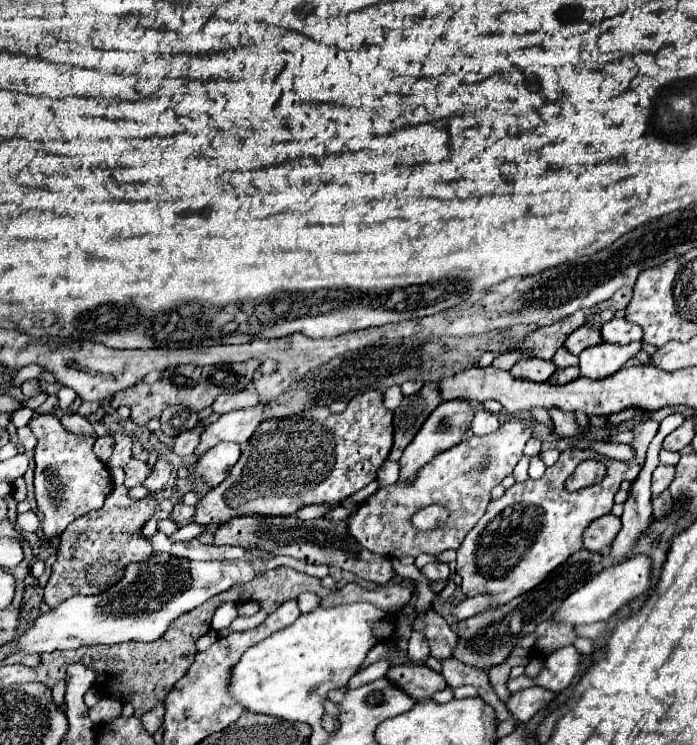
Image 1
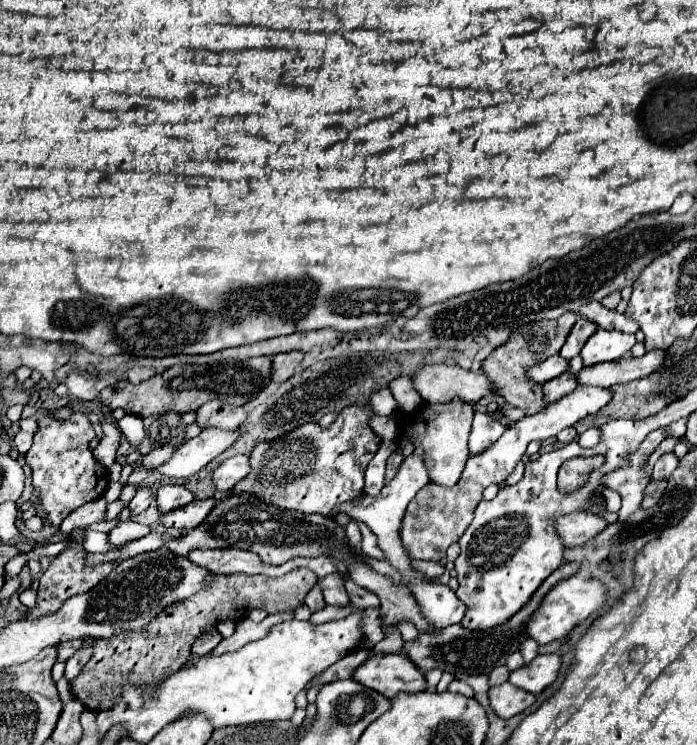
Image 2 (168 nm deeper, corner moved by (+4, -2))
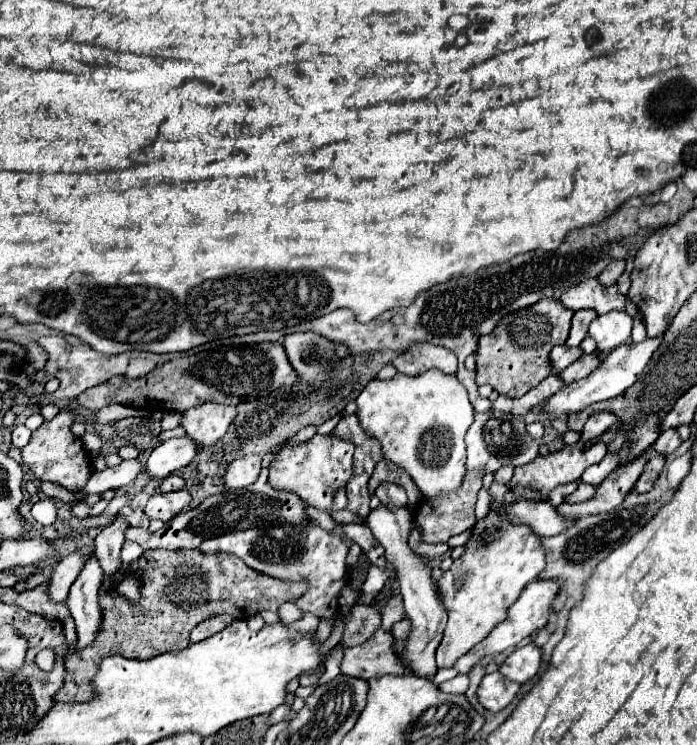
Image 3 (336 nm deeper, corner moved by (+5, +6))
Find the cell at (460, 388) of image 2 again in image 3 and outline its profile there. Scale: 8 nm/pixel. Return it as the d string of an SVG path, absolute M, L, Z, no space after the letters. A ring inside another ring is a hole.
M415 342L403 354L395 356L391 364L397 368L397 372L409 376L421 374L429 368L439 368L445 374L457 372L457 356L443 346L431 346L427 342Z

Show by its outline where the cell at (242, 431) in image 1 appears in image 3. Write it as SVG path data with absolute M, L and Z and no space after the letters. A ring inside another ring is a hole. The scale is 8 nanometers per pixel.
M187 436L161 442L145 462L145 476L149 476L149 480L163 480L165 476L179 472L183 466L187 466L187 462L191 462L197 452L199 450L195 450L195 442L191 442L191 438Z

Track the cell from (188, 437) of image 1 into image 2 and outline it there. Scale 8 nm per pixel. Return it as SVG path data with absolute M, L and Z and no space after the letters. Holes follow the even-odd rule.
M164 444L156 450L152 450L148 456L142 458L142 464L138 468L142 470L150 470L150 468L158 468L160 464L164 464L168 458L172 458L172 454L178 450L178 444Z

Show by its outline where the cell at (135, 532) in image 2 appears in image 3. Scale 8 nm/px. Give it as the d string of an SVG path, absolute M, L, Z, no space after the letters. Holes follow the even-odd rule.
M119 516L113 524L103 528L99 536L95 538L95 556L99 558L99 564L103 568L105 578L113 576L113 572L121 566L121 546L123 546L123 530L127 528L127 522Z

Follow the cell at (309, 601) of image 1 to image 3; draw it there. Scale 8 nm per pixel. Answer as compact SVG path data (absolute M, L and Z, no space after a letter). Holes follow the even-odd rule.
M293 602L283 604L283 606L279 608L279 618L281 618L285 624L287 624L287 622L295 622L295 620L301 618L301 610L299 610Z

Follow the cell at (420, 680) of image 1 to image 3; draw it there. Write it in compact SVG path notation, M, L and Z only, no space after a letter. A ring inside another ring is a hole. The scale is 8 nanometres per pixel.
M377 628L363 644L345 648L341 674L369 680L385 674L411 674L411 672L393 652L391 634L383 632L383 628Z

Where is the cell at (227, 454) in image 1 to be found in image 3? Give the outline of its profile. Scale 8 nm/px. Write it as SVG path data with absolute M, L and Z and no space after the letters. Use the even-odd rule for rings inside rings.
M245 456L237 458L225 474L227 488L247 488L251 486L261 472L261 456Z

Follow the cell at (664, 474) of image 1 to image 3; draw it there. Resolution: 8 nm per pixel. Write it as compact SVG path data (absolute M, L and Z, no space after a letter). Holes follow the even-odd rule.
M669 428L669 430L663 430L663 432L659 434L659 438L657 438L657 442L653 444L653 448L655 448L659 454L671 454L671 452L675 452L675 450L679 448L679 444L681 444L681 438L679 438L677 430L675 430L675 428Z

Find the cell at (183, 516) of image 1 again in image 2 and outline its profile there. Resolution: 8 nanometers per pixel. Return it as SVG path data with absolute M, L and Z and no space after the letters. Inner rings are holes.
M162 486L158 490L158 496L156 496L158 508L164 514L178 510L178 508L190 504L192 500L194 500L194 494L190 490L186 490L184 486Z

